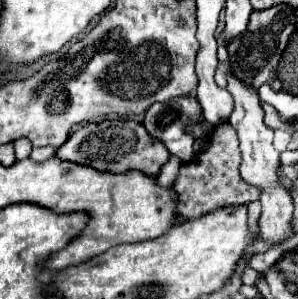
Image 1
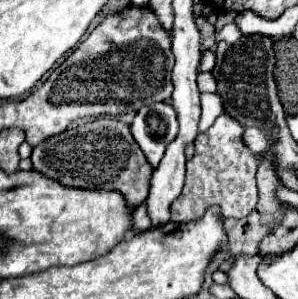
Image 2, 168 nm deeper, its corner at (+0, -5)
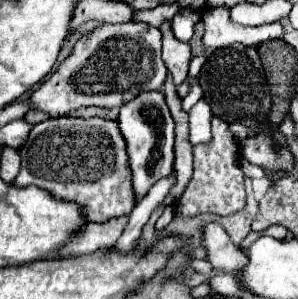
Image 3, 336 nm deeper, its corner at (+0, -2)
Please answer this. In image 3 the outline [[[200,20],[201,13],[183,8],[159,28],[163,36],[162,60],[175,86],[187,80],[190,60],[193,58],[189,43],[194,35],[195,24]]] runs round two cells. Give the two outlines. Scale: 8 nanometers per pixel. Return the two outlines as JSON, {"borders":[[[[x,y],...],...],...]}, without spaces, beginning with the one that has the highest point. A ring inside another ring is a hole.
{"borders":[[[[183,8],[171,18],[171,32],[176,40],[190,43],[194,35],[195,24],[201,20],[201,13],[190,8]]],[[[171,21],[163,22],[159,29],[163,36],[162,60],[168,73],[172,75],[173,84],[180,86],[187,80],[190,60],[193,58],[190,45],[176,40],[171,32]]]]}

